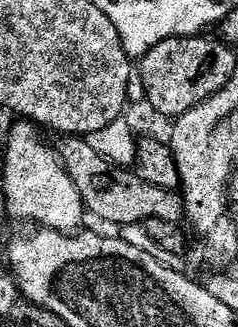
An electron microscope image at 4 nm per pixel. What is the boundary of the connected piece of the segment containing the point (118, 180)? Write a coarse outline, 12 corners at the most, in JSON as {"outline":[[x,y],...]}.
{"outline":[[58,144],[90,214],[119,227],[184,222],[179,191],[157,189],[89,147]]}

